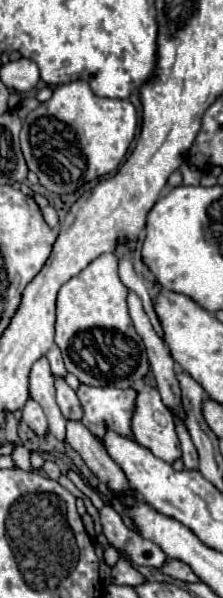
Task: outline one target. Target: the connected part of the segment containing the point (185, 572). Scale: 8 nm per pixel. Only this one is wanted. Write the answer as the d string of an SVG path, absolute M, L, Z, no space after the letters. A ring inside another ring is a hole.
M170 560L168 564L164 564L160 568L164 574L176 578L176 580L182 580L182 582L198 582L200 578L192 572L192 568L188 564L184 564L182 560Z

